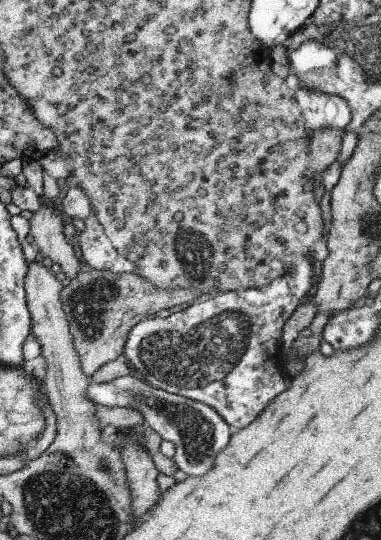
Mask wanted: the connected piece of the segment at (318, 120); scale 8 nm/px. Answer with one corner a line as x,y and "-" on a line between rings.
298,82
292,84
292,92
297,105
300,107
301,118
308,141
310,135
321,128
343,130
350,120
350,109
347,102
338,95
326,94
322,91
308,90

